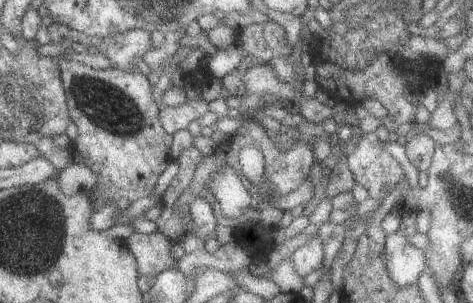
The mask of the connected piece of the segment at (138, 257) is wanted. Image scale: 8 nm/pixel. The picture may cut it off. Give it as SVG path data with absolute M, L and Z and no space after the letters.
M134 232L125 240L129 252L134 256L139 276L156 277L166 268L174 268L176 262L172 260L171 248L173 242L166 239L160 232L151 234Z

